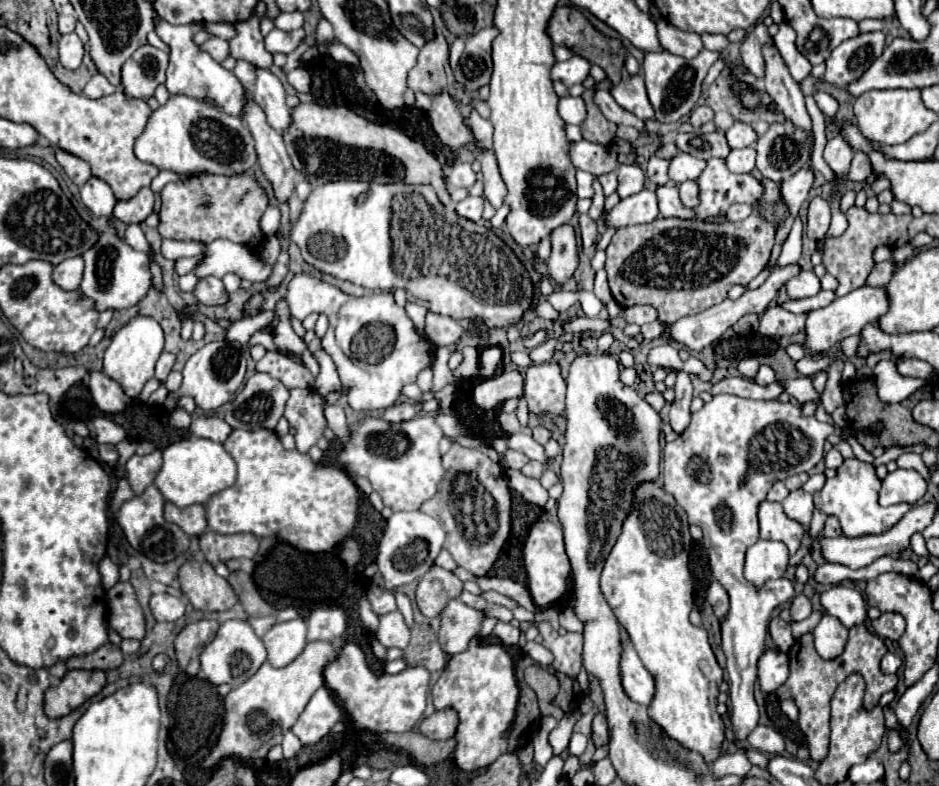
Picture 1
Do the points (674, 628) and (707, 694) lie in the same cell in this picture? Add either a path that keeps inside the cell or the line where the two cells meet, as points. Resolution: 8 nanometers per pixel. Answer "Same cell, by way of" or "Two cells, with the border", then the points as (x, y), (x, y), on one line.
Same cell, by way of (696, 695)

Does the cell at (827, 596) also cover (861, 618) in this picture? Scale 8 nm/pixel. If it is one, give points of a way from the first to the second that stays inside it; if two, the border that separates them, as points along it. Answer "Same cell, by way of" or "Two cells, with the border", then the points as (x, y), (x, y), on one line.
Same cell, by way of (851, 617)

